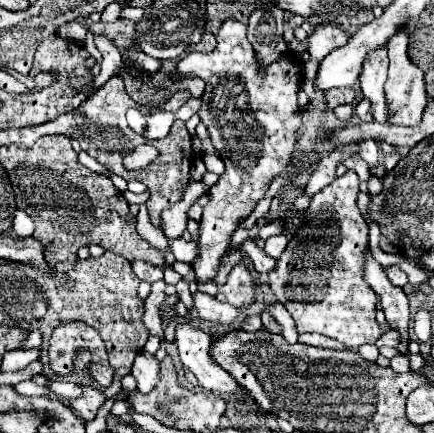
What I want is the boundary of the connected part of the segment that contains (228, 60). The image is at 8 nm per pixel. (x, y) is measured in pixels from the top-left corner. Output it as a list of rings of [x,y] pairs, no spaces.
[[[227,20],[217,34],[215,50],[209,54],[185,54],[173,78],[177,76],[199,76],[205,80],[207,88],[201,96],[203,106],[199,116],[209,128],[213,146],[225,164],[225,172],[211,188],[209,204],[203,208],[199,226],[201,256],[193,262],[197,282],[207,282],[215,280],[221,258],[225,256],[237,226],[255,210],[271,180],[279,176],[289,162],[301,124],[301,114],[297,112],[297,90],[303,80],[301,60],[299,56],[283,54],[273,66],[259,70],[257,58],[247,40],[247,26],[237,20]]]

